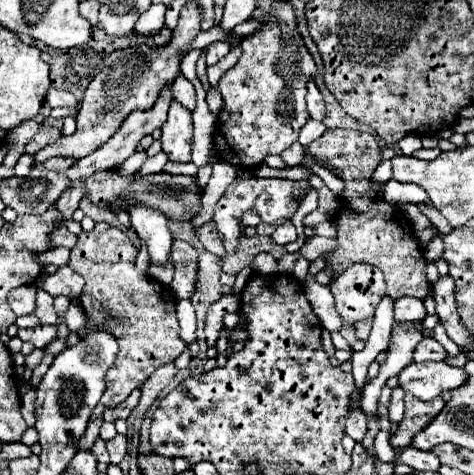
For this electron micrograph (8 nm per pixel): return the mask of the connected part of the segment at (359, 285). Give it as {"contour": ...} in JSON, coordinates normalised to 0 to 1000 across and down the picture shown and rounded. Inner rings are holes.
{"contour":[[[751,554],[738,558],[726,575],[717,575],[709,587],[692,596],[705,629],[709,629],[709,655],[730,680],[755,680],[755,676],[781,676],[789,667],[789,651],[802,638],[802,629],[814,621],[814,592],[810,575],[789,558]]]}

